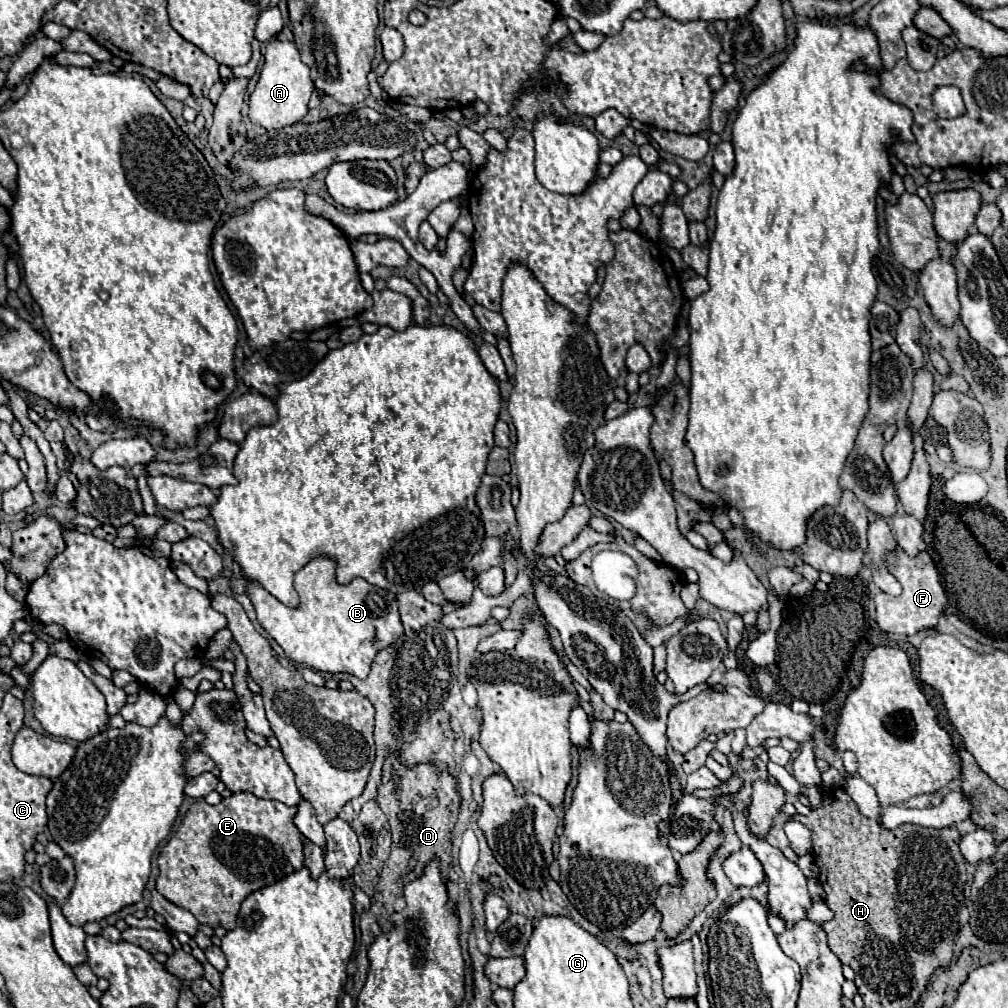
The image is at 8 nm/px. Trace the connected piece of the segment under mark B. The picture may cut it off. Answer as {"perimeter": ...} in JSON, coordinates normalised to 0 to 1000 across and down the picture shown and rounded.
{"perimeter":[[[317,550],[310,554],[296,569],[294,569],[294,587],[298,591],[296,603],[286,603],[280,597],[276,597],[266,585],[262,585],[256,577],[244,575],[244,589],[252,599],[252,605],[256,609],[258,621],[280,641],[284,651],[296,659],[304,659],[306,663],[312,663],[315,667],[345,667],[351,669],[353,673],[363,673],[367,669],[367,661],[371,657],[375,645],[385,643],[391,639],[399,629],[401,623],[397,619],[397,609],[395,609],[395,599],[393,591],[385,585],[377,585],[375,581],[365,579],[363,575],[349,575],[347,579],[339,581],[333,577],[333,556]]]}

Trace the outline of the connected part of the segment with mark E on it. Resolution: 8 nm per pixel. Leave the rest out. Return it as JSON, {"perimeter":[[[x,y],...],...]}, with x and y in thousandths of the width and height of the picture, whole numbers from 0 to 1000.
{"perimeter":[[[248,786],[220,792],[214,800],[202,794],[192,796],[157,849],[157,885],[188,903],[198,917],[232,921],[234,905],[248,885],[272,877],[302,857],[300,829],[290,817],[292,808],[294,802],[254,792]]]}

